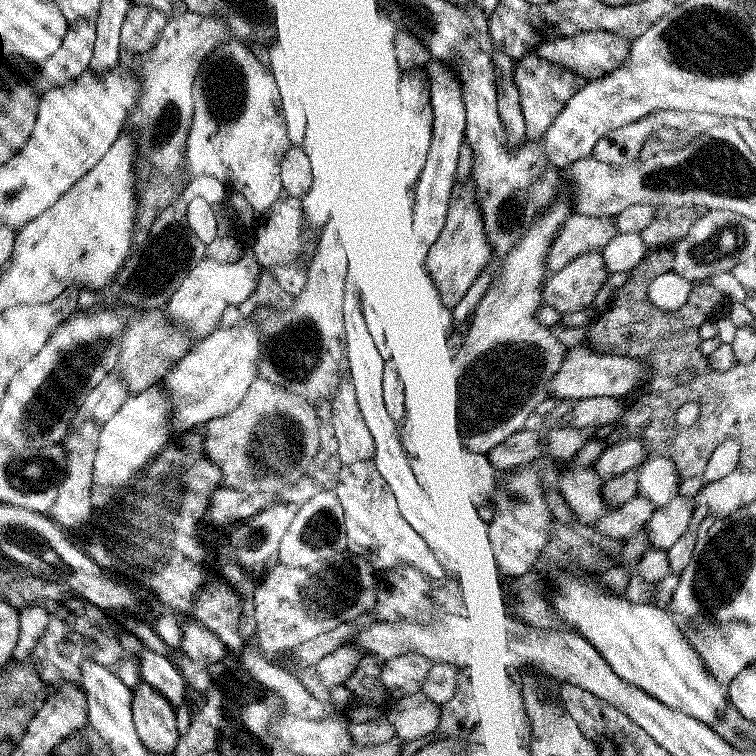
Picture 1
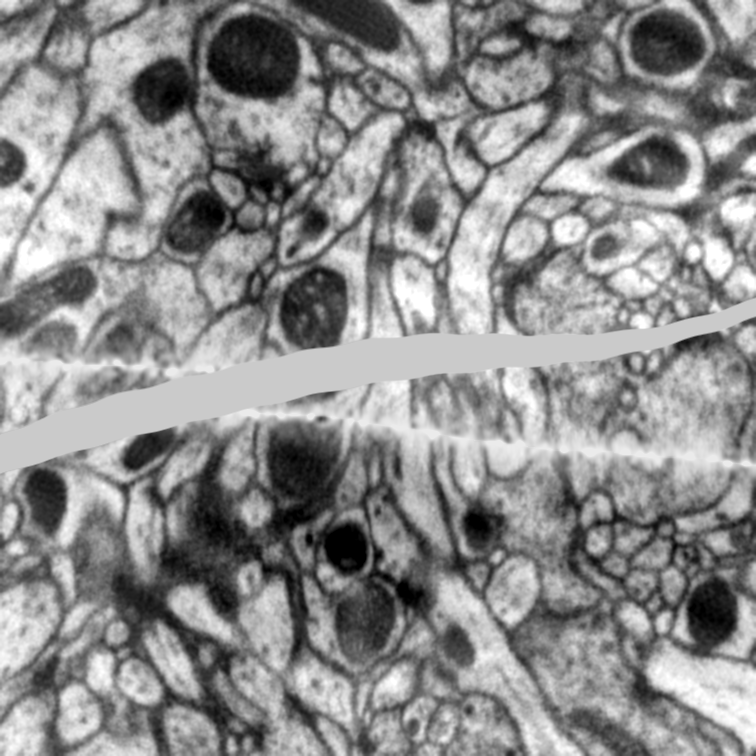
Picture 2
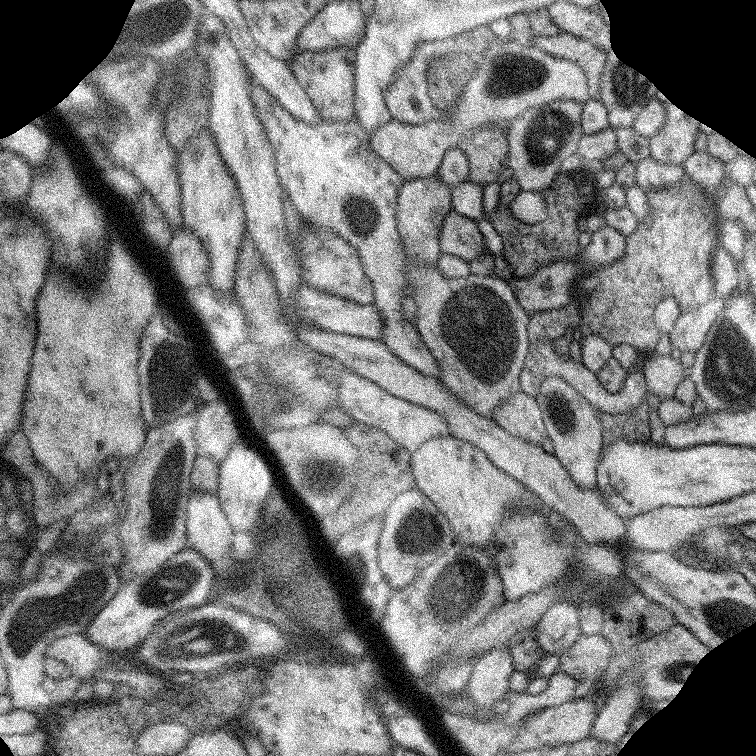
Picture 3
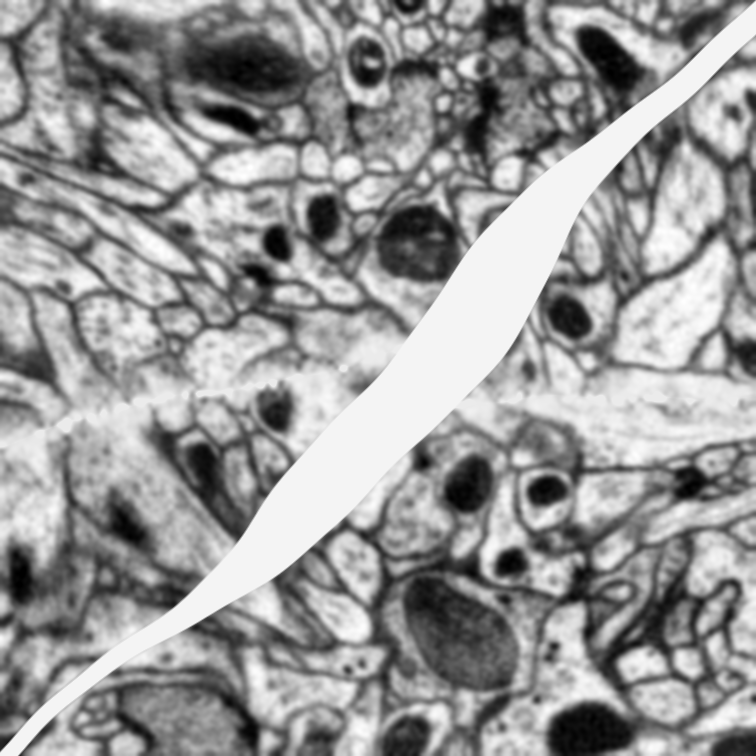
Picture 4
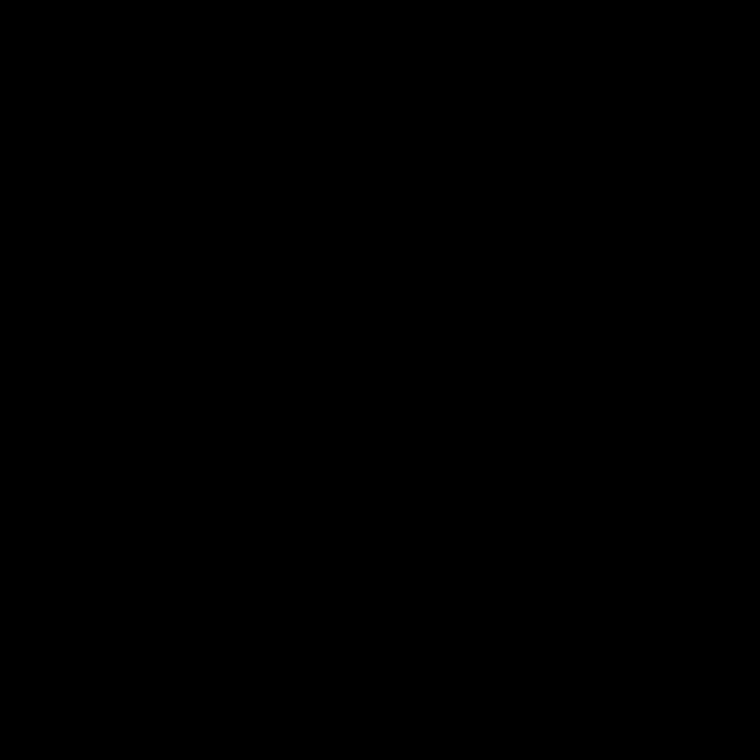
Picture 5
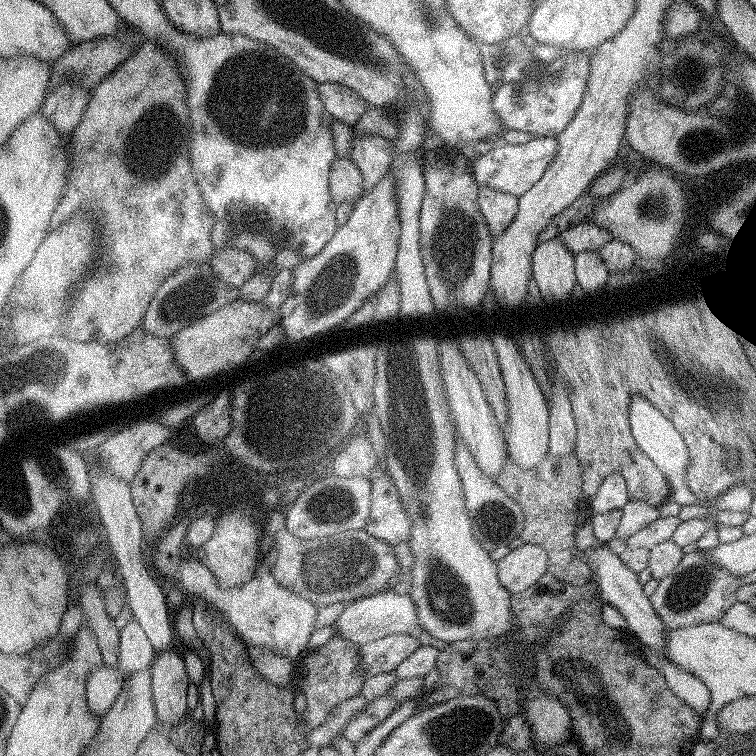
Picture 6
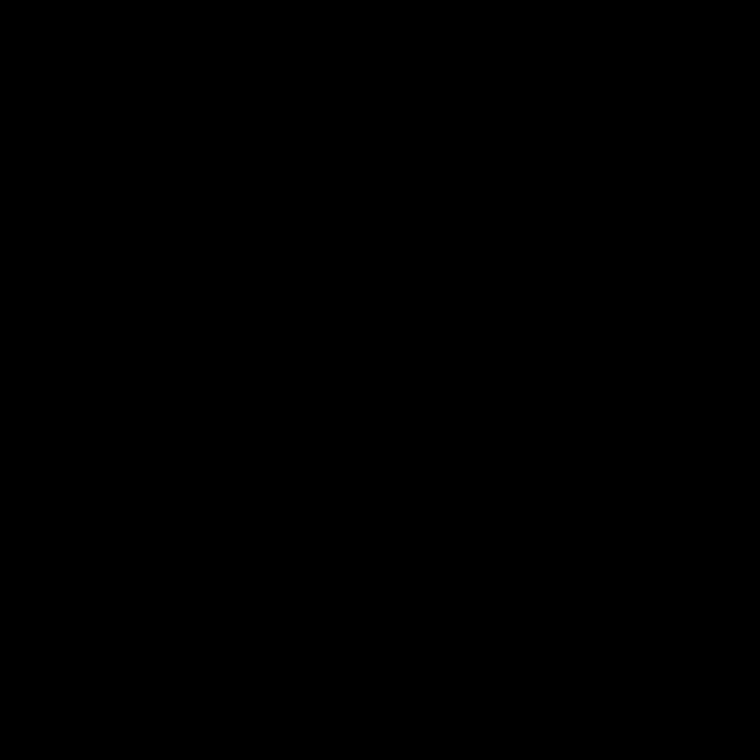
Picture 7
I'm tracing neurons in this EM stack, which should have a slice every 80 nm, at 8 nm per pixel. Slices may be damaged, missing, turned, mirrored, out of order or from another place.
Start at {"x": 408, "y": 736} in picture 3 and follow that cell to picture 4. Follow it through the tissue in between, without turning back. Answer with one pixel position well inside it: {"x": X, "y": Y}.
{"x": 638, "y": 662}

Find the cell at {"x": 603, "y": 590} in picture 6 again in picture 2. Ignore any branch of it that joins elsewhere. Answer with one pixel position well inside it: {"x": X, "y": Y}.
{"x": 635, "y": 620}

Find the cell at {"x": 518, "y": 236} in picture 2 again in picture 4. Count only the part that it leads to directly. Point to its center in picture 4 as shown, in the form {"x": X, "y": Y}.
{"x": 368, "y": 192}

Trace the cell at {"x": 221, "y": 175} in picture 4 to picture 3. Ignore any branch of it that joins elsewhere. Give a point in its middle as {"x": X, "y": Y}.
{"x": 514, "y": 80}

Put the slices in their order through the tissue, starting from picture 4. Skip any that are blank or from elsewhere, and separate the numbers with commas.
4, 3, 1, 2, 6

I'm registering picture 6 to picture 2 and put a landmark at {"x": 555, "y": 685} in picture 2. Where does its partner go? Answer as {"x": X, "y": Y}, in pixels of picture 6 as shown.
{"x": 545, "y": 637}

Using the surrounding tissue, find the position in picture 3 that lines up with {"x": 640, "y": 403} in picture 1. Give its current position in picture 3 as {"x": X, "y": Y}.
{"x": 577, "y": 308}

